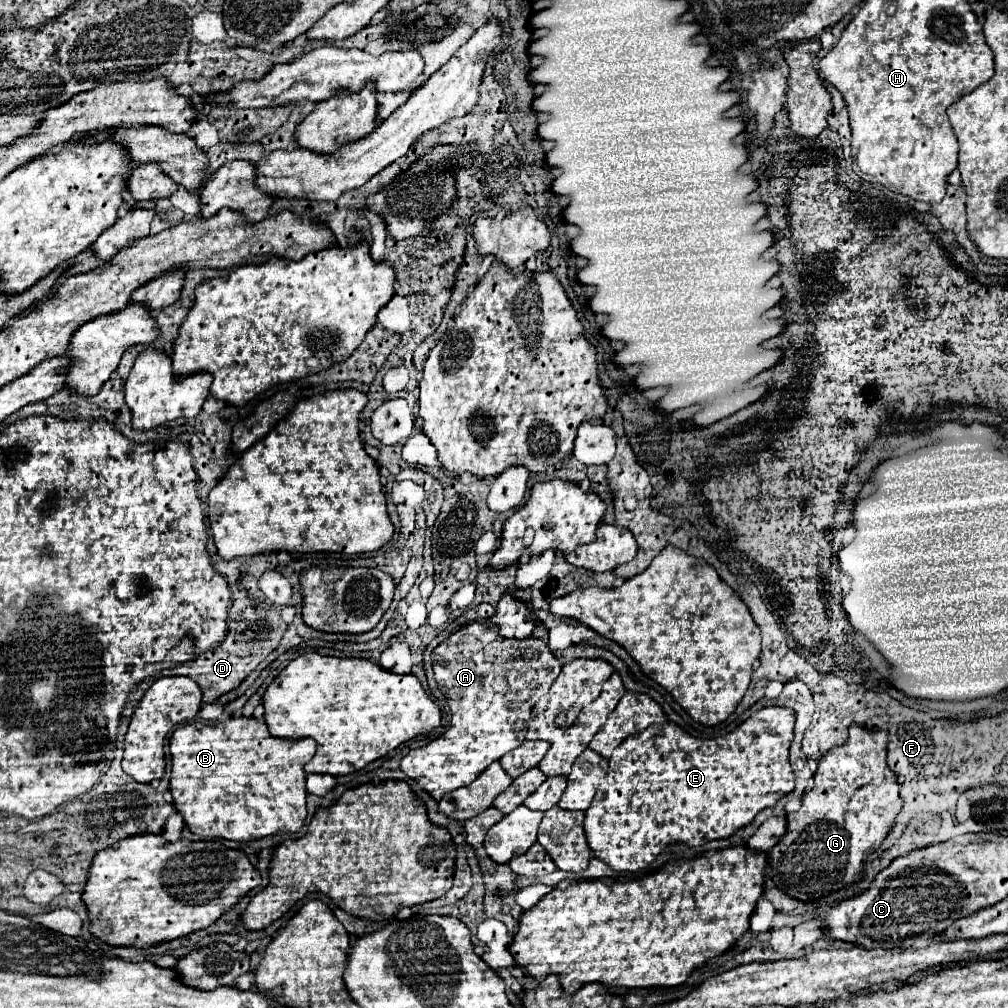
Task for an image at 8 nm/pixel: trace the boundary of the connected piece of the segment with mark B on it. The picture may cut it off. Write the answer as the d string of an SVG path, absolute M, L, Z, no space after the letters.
M230 716L224 722L186 722L170 738L170 792L192 834L252 842L276 832L298 832L306 820L304 764L314 756L312 738L274 738L262 720Z

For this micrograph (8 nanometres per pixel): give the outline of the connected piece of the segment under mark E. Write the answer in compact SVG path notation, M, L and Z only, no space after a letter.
M768 706L720 738L694 738L684 734L678 724L664 722L622 740L610 756L608 772L584 818L586 840L594 856L616 872L642 870L672 842L700 846L706 840L728 838L738 828L750 824L760 810L774 806L782 796L794 790L794 772L788 762L794 722L796 714L792 708Z

